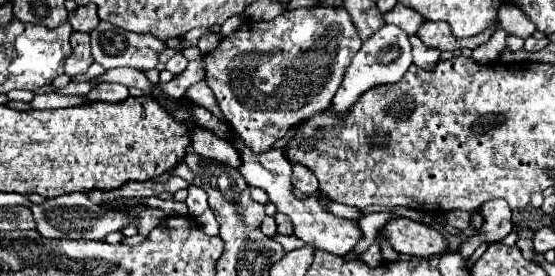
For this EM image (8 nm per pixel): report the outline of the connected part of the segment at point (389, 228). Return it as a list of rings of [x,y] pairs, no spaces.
[[[408,218],[390,220],[384,226],[384,234],[398,254],[430,258],[440,256],[448,250],[446,238],[436,228]]]

